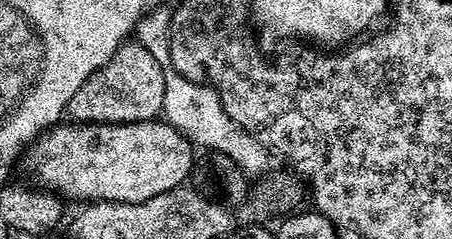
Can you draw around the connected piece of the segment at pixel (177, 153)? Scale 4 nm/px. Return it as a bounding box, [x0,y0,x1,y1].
[22,119,194,205]

